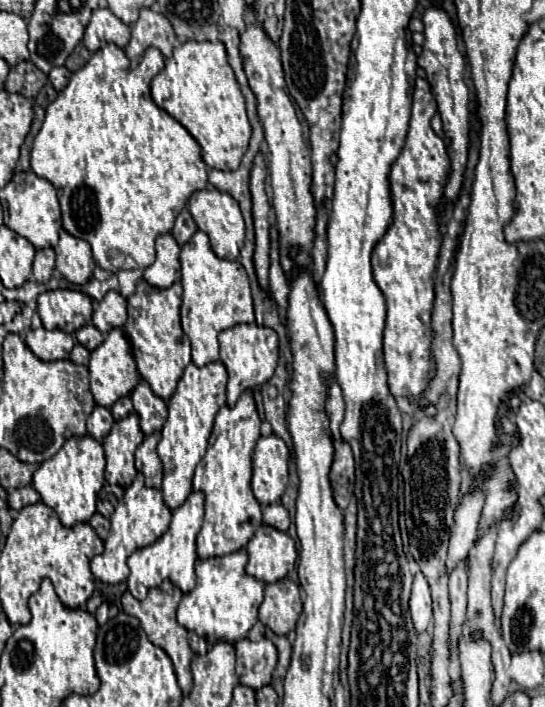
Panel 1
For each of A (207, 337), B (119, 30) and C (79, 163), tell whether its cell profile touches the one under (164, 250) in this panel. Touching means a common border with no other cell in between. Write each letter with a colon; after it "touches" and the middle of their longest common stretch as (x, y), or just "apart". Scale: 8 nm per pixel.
A: touches (180, 263)
B: apart
C: touches (155, 250)

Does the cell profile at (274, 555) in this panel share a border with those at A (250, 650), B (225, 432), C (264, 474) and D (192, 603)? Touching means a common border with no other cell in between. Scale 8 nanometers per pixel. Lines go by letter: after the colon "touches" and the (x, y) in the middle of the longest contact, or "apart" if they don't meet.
A: apart
B: touches (253, 534)
C: apart
D: touches (247, 573)

